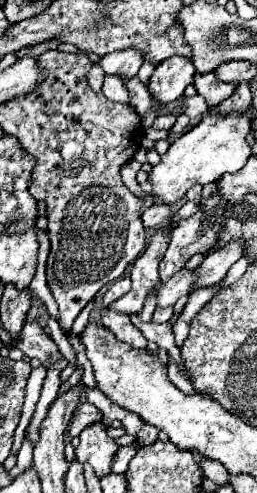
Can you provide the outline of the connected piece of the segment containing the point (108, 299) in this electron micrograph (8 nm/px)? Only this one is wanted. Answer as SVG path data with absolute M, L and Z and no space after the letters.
M117 278L113 284L109 284L109 288L103 294L103 306L109 306L113 300L121 298L123 294L127 294L131 288L131 280L129 278Z

